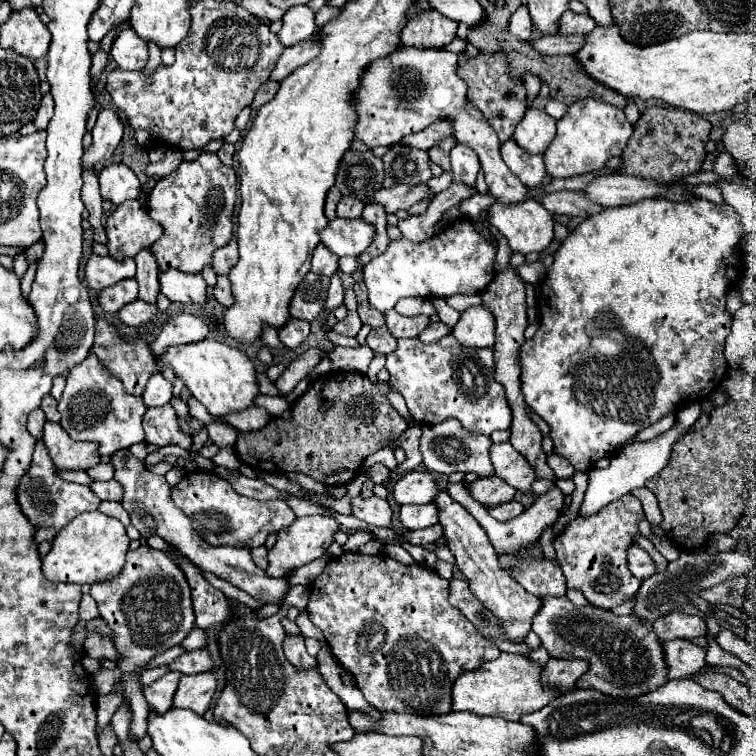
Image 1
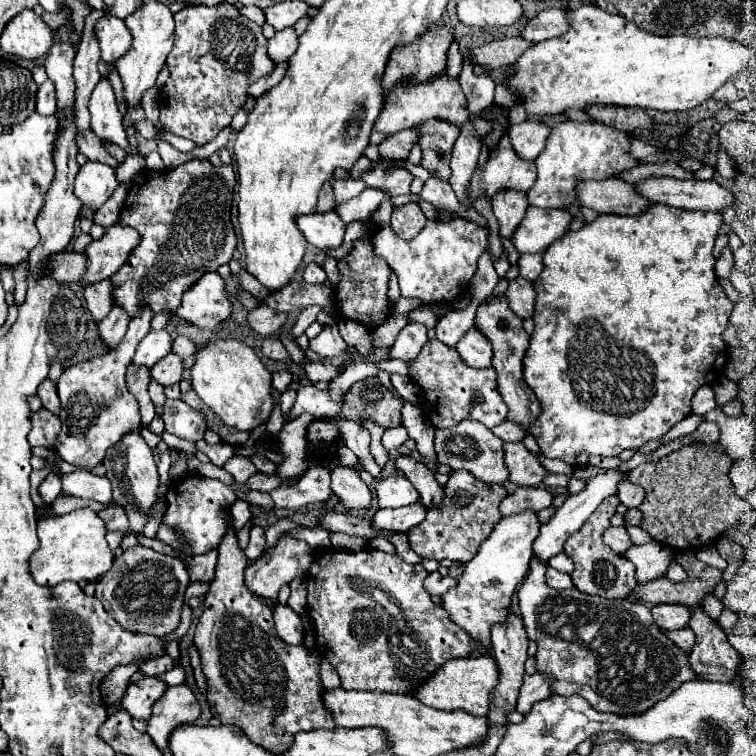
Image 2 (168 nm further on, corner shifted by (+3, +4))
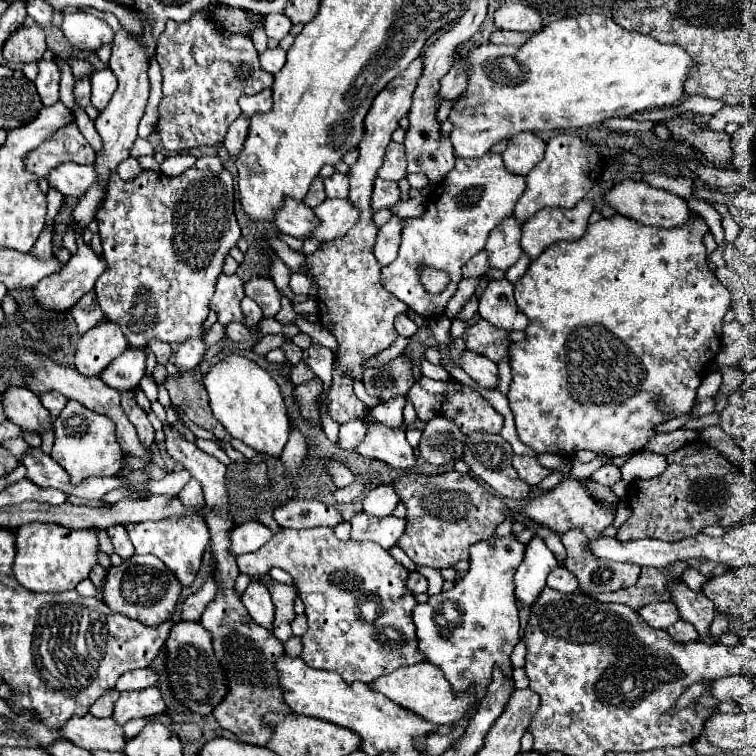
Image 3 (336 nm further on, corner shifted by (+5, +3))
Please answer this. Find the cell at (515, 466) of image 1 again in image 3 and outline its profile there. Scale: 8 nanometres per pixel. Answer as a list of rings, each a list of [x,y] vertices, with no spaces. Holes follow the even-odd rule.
[[[514,455],[514,457],[512,457],[512,465],[514,465],[514,469],[516,469],[518,475],[520,475],[520,479],[522,479],[526,485],[538,485],[538,483],[542,483],[542,479],[544,479],[548,473],[552,473],[550,469],[538,465],[536,457],[532,457],[532,455]]]

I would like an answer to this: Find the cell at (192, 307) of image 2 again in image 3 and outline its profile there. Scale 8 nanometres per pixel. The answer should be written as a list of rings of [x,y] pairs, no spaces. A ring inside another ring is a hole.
[[[220,275],[216,281],[214,297],[210,299],[210,309],[218,315],[218,323],[222,327],[228,327],[230,323],[244,321],[244,313],[240,307],[245,296],[244,283],[238,275]]]

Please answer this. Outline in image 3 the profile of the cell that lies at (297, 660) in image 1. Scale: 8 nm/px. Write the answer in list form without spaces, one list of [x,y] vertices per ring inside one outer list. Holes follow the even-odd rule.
[[[260,575],[256,579],[266,581],[268,587],[270,587],[272,601],[274,601],[274,607],[276,607],[276,613],[274,613],[274,629],[272,629],[274,635],[276,635],[276,639],[288,641],[294,635],[292,629],[290,629],[290,623],[296,617],[296,613],[294,613],[296,589],[294,587],[288,587],[284,583],[278,583],[274,579],[270,579],[270,575]]]

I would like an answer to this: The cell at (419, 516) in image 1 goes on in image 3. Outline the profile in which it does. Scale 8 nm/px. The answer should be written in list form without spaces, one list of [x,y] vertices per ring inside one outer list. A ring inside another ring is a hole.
[[[356,513],[350,519],[350,525],[354,541],[372,541],[378,543],[382,549],[390,549],[404,533],[406,519],[398,519],[394,515],[372,517],[368,513]]]

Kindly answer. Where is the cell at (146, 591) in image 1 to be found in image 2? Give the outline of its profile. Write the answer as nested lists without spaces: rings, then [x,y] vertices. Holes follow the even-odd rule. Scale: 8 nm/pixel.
[[[132,546],[116,556],[110,572],[98,580],[96,598],[104,604],[106,612],[122,624],[122,628],[164,638],[168,632],[174,632],[180,622],[186,588],[188,570],[182,560],[154,552],[152,548]]]

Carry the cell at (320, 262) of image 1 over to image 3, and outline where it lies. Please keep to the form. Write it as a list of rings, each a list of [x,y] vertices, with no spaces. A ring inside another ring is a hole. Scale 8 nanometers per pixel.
[[[292,273],[292,279],[290,279],[290,287],[296,295],[308,295],[308,289],[310,289],[310,279],[302,273]]]

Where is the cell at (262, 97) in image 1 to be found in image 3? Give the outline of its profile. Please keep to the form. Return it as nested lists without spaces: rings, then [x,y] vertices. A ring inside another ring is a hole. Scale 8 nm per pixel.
[[[240,115],[228,129],[228,135],[224,139],[224,147],[230,151],[230,155],[238,155],[240,149],[242,149],[242,143],[248,135],[248,125],[250,125],[250,119]]]

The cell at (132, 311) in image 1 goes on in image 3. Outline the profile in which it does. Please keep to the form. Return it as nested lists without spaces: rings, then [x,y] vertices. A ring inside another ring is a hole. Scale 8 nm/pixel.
[[[104,321],[80,337],[74,365],[88,377],[100,375],[126,347],[128,339],[120,333],[120,325],[114,321]]]

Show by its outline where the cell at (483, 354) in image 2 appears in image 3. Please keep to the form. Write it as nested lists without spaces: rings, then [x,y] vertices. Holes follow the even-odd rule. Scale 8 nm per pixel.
[[[464,349],[460,355],[460,367],[480,385],[486,389],[494,389],[498,381],[498,365],[488,357],[480,357],[480,353],[472,353]]]

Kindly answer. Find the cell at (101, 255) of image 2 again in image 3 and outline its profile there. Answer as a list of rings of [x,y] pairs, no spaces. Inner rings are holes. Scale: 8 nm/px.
[[[74,226],[74,231],[78,251],[70,257],[70,261],[64,265],[64,269],[60,273],[54,273],[52,277],[42,279],[40,285],[36,285],[36,289],[34,289],[36,301],[42,307],[46,307],[46,309],[58,309],[58,311],[70,309],[84,293],[88,293],[88,291],[94,289],[96,279],[108,269],[108,263],[104,261],[104,255],[98,255],[90,245],[84,243],[83,234],[78,230],[77,226]]]

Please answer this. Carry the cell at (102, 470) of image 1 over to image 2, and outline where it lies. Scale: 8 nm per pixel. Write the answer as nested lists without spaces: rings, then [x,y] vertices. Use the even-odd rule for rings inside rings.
[[[48,474],[46,480],[38,486],[38,494],[46,504],[52,504],[62,494],[62,484],[58,482],[58,474]]]

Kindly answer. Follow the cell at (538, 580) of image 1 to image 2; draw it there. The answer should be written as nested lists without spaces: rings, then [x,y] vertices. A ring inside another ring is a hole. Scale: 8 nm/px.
[[[548,568],[548,572],[546,572],[546,582],[552,586],[552,588],[556,588],[556,590],[566,590],[566,588],[572,588],[574,584],[572,584],[572,578],[568,576],[568,574],[560,574],[556,568]]]

